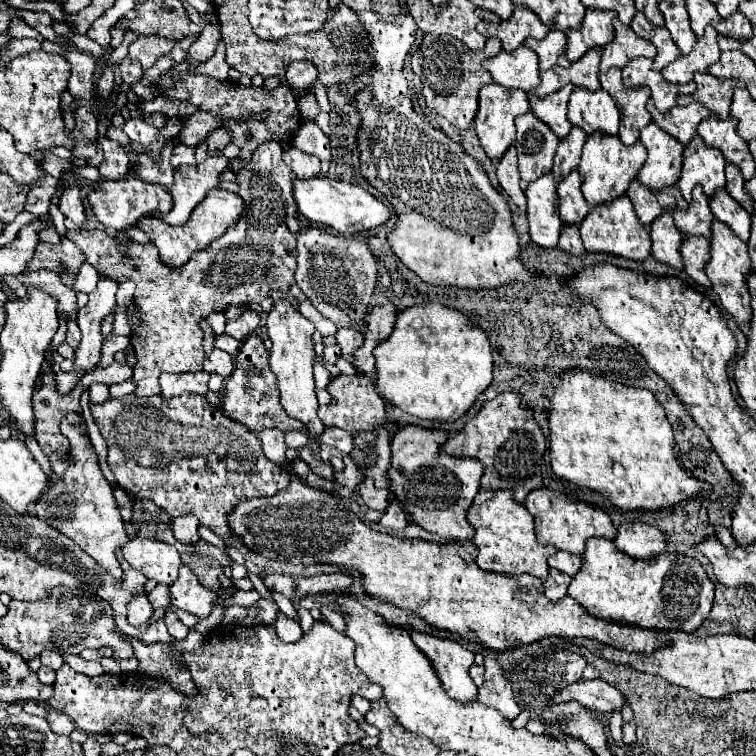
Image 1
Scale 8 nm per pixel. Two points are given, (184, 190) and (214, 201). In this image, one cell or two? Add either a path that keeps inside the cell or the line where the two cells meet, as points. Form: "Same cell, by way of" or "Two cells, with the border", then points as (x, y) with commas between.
Two cells, with the border (157, 215), (166, 223), (173, 224), (173, 226), (184, 225), (190, 218), (194, 207), (204, 199), (207, 192), (218, 188)

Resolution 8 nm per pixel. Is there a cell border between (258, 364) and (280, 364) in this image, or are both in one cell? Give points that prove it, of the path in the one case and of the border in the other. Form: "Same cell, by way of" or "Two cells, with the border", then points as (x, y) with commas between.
Two cells, with the border (269, 352), (268, 365), (272, 373), (277, 377), (280, 405), (292, 419), (304, 424), (305, 432)

